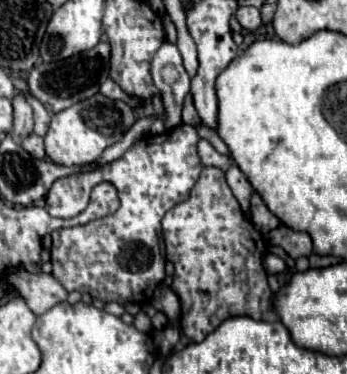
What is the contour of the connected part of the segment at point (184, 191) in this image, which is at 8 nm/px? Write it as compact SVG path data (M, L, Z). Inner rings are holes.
M183 123L181 127L171 129L169 133L141 137L141 141L135 141L123 153L123 157L103 165L101 169L97 169L93 173L69 175L69 177L57 179L53 183L53 187L47 193L47 205L45 205L47 213L53 217L79 215L87 207L87 195L101 181L113 183L121 197L121 207L117 209L117 213L107 215L99 221L91 221L81 227L75 227L75 229L53 231L53 247L51 247L53 277L57 277L57 281L67 291L81 291L81 293L87 291L87 293L91 293L91 297L101 299L105 303L109 303L109 301L117 301L121 305L149 303L157 285L165 279L165 255L161 253L161 219L171 207L175 207L177 203L181 203L189 197L189 191L201 173L201 163L197 157L197 141L199 141L199 135L197 135L195 127Z

